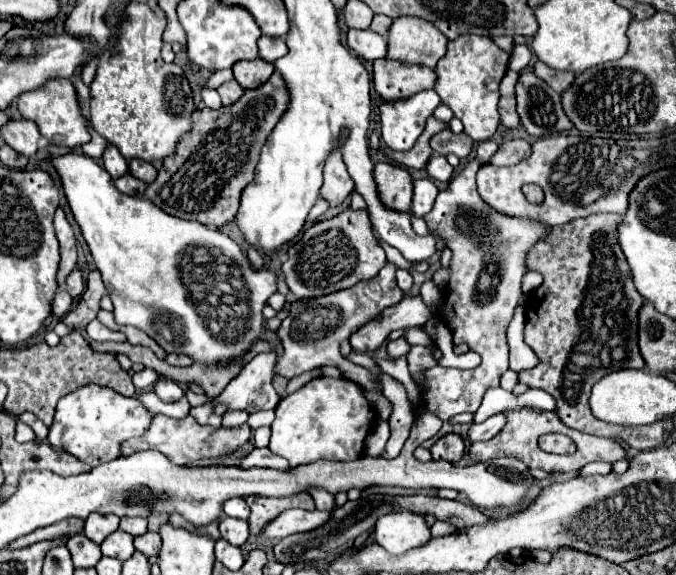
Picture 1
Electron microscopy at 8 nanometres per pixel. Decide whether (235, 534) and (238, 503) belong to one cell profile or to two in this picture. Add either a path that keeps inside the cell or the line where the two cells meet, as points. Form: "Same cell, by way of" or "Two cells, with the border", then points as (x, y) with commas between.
Two cells, with the border (223, 515), (249, 521)

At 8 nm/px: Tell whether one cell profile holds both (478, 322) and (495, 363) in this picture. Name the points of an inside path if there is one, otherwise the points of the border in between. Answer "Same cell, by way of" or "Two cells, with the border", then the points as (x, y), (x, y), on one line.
Same cell, by way of (490, 342)

